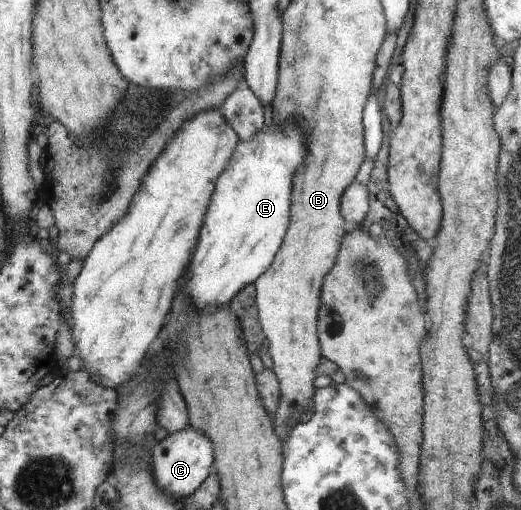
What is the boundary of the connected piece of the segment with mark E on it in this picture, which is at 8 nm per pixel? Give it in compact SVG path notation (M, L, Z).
M298 125L260 129L251 141L239 141L231 160L218 176L201 236L184 272L184 292L195 309L229 307L240 291L271 266L290 223L292 174L306 155Z

